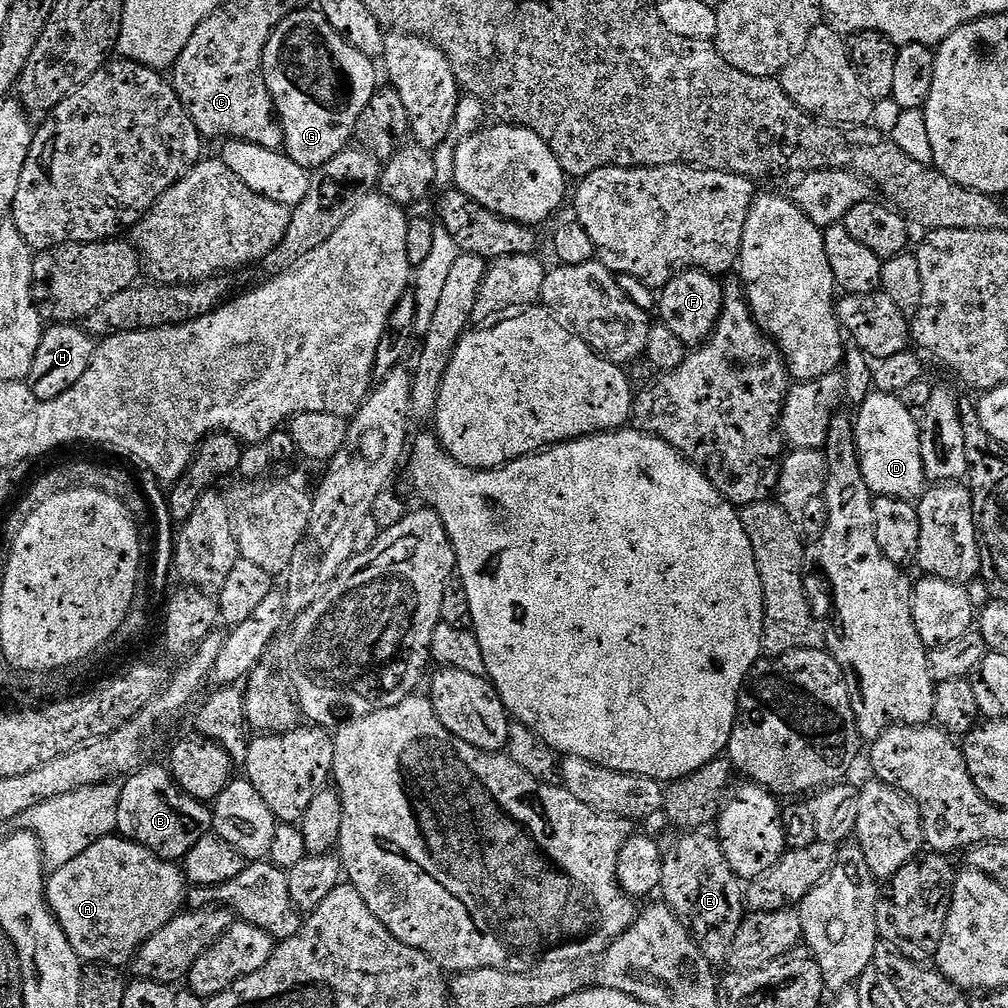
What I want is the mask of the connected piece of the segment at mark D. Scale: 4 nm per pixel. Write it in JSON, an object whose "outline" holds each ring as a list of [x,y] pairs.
{"outline":[[[873,390],[870,392],[869,396],[866,398],[864,404],[859,405],[858,411],[860,412],[857,416],[854,416],[854,435],[856,438],[856,451],[860,457],[860,469],[862,474],[866,478],[866,486],[871,490],[876,496],[893,496],[894,498],[902,498],[903,500],[910,500],[913,502],[919,501],[920,497],[924,495],[926,491],[926,477],[923,468],[923,458],[922,458],[922,442],[920,441],[920,426],[917,417],[914,412],[907,408],[899,395],[892,395],[886,392],[879,392]]]}

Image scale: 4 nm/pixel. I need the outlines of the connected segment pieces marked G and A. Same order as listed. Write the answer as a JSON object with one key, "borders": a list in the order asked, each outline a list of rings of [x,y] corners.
{"borders":[[[[311,7],[291,12],[272,31],[264,51],[264,77],[272,95],[272,107],[284,132],[283,151],[298,162],[298,166],[309,170],[320,168],[330,162],[334,154],[353,143],[358,118],[362,118],[362,110],[366,110],[370,98],[378,91],[376,68],[372,64],[375,64],[373,57],[354,50],[354,46],[350,46],[334,26],[330,26],[324,13]]],[[[111,834],[53,871],[46,880],[48,907],[81,961],[124,966],[141,945],[181,911],[186,877],[179,863],[155,856],[149,848]]]]}

